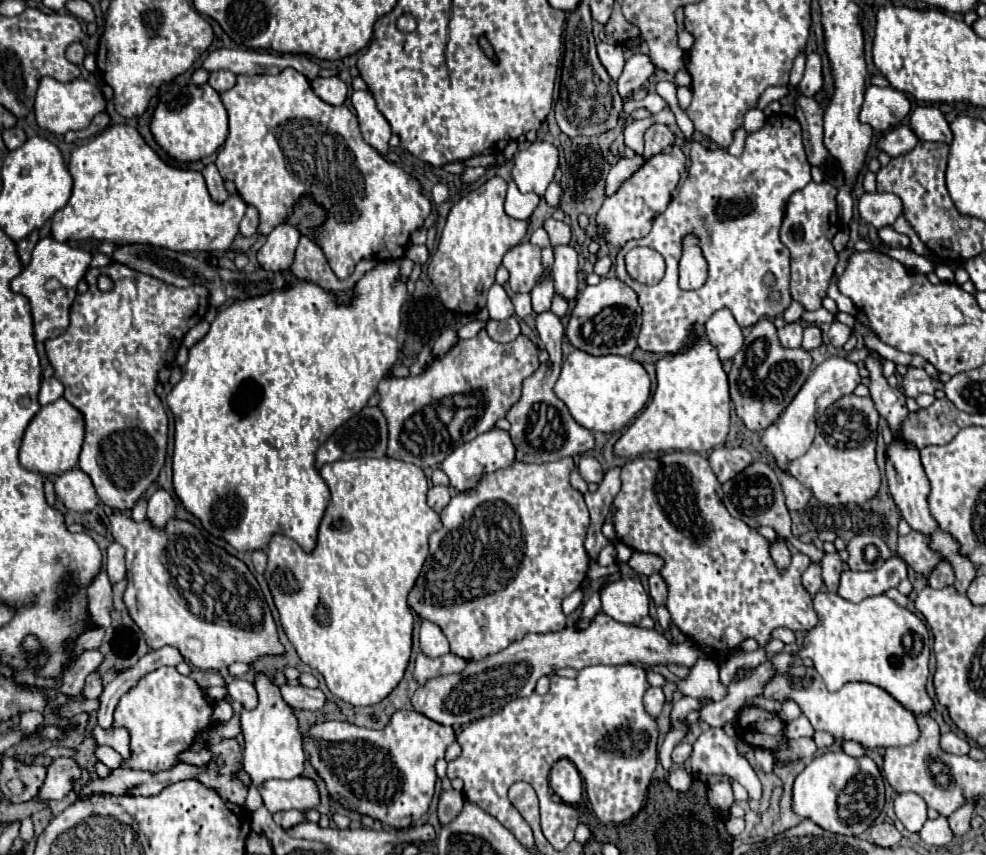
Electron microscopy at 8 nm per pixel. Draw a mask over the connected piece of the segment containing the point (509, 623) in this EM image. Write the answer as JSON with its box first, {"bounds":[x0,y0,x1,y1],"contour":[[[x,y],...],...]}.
{"bounds":[409,457,589,661],"contour":[[[565,457],[561,461],[555,463],[543,463],[543,465],[531,465],[531,463],[519,463],[513,461],[509,467],[499,469],[491,475],[483,475],[483,479],[477,483],[477,487],[469,489],[469,491],[461,491],[457,493],[449,505],[441,511],[441,521],[443,521],[443,529],[435,531],[429,537],[429,547],[431,547],[431,555],[427,557],[423,571],[413,587],[413,591],[409,593],[409,607],[413,611],[419,613],[421,619],[427,619],[435,625],[441,627],[441,631],[445,633],[449,645],[451,645],[451,653],[465,657],[467,661],[479,661],[485,659],[487,655],[499,653],[501,649],[505,649],[507,645],[511,645],[513,641],[523,639],[527,633],[555,633],[561,631],[565,627],[565,613],[561,611],[561,601],[565,597],[569,597],[575,589],[579,589],[579,585],[583,583],[587,569],[589,569],[589,557],[587,551],[583,547],[585,537],[587,537],[587,527],[589,527],[589,511],[585,507],[583,495],[571,487],[569,483],[569,473],[573,469],[573,459]]]}

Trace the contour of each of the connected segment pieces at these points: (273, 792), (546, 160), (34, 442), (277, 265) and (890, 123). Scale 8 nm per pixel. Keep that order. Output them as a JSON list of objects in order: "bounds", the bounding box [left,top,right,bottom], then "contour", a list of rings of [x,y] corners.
[{"bounds":[259,777,319,811],"contour":[[[297,777],[291,781],[267,781],[259,787],[263,797],[263,805],[271,811],[309,811],[311,807],[319,805],[319,791],[311,779]]]},{"bounds":[511,141,559,195],"contour":[[[535,141],[535,143],[527,145],[525,149],[521,149],[515,155],[511,177],[517,183],[517,187],[519,187],[521,193],[533,191],[537,195],[543,195],[545,189],[547,189],[547,185],[553,181],[557,165],[559,165],[559,151],[557,151],[557,147],[553,143],[549,143],[549,141]]]},{"bounds":[19,399,85,475],"contour":[[[57,399],[55,403],[49,403],[39,409],[39,413],[31,419],[31,423],[25,429],[19,461],[29,471],[39,471],[43,475],[59,475],[73,467],[77,467],[77,459],[81,453],[85,437],[85,421],[83,415],[67,401]]]},{"bounds":[257,223,299,271],"contour":[[[283,223],[277,225],[269,235],[265,245],[257,251],[257,261],[267,271],[285,271],[293,263],[295,247],[299,241],[299,229]]]},{"bounds":[861,85,911,131],"contour":[[[871,85],[865,91],[865,101],[861,107],[861,121],[871,125],[875,131],[889,131],[899,125],[911,111],[911,103],[903,91],[893,87]]]}]

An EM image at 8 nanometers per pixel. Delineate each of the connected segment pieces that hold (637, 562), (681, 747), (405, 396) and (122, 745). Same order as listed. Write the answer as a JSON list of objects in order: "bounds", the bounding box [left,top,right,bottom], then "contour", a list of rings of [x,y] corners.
[{"bounds":[629,551,663,575],"contour":[[[635,551],[633,557],[629,559],[629,565],[631,565],[637,573],[651,575],[651,573],[661,571],[663,561],[661,561],[657,555],[649,555],[649,553],[639,553],[639,551]]]},{"bounds":[673,743,691,765],"contour":[[[679,743],[675,749],[673,749],[673,763],[677,765],[683,765],[691,755],[691,745],[689,743]]]},{"bounds":[379,329,539,471],"contour":[[[485,329],[459,343],[417,377],[383,379],[379,407],[389,425],[387,457],[409,461],[423,471],[437,469],[455,447],[493,429],[497,419],[519,401],[521,385],[539,367],[539,347],[527,335],[511,343],[495,343]]]},{"bounds":[93,727,131,759],"contour":[[[95,727],[93,729],[93,735],[95,735],[95,739],[97,739],[97,743],[99,745],[109,745],[109,747],[113,747],[123,759],[129,759],[129,755],[131,755],[131,751],[129,748],[129,731],[125,729],[125,727],[115,727],[115,729],[109,729],[109,731],[105,731],[105,729],[101,729],[101,727]]]}]

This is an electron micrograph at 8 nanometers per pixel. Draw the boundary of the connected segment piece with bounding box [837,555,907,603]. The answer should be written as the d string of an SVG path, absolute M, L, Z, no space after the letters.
M893 555L875 571L843 571L841 575L841 585L839 585L839 595L847 601L863 601L865 597L871 595L881 595L891 587L897 587L901 579L907 577L907 563Z

